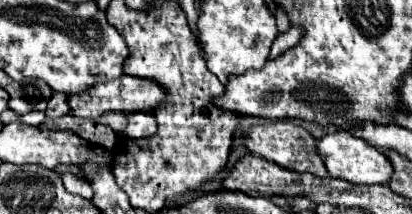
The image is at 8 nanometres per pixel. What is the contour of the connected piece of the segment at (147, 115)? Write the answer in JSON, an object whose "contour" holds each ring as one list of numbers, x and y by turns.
{"contour":[[133,112,129,116,129,124,127,124,127,138,145,138,145,136,153,136,157,132,157,122,155,116,151,112]]}

